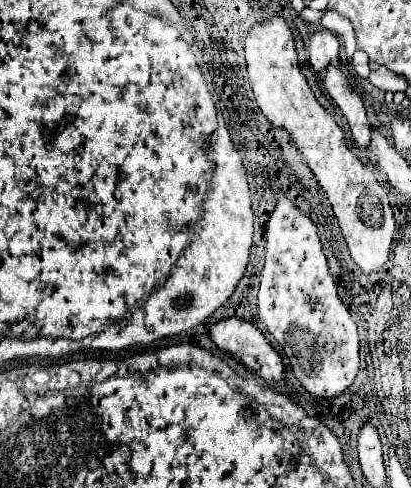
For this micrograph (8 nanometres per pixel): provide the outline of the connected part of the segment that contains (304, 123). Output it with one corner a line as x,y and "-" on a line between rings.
271,17
267,23
255,25
245,39
245,57
249,83
261,113
267,117
271,127
289,133
293,145
301,153
303,163
313,171
317,183
327,193
341,233
347,241
351,259
363,269
363,273
383,269
395,231
395,219
387,201
387,193
375,175
347,147
343,131
315,99
297,65
295,41
285,19

